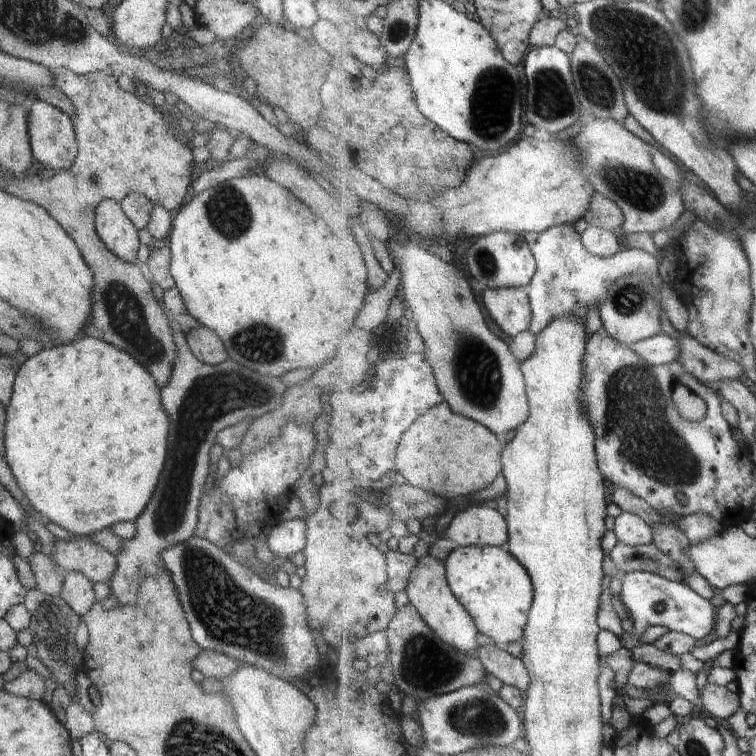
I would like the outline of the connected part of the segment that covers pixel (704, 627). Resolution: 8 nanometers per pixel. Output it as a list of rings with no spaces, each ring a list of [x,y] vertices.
[[[634,571],[626,574],[622,590],[622,600],[634,619],[632,633],[622,640],[623,647],[632,648],[640,645],[639,639],[645,630],[653,626],[668,627],[696,639],[706,638],[717,626],[718,608],[706,600],[684,581],[672,581],[648,571]]]

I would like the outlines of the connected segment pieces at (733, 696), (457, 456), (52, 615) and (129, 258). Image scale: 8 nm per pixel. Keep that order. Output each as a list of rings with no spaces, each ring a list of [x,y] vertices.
[[[710,683],[700,690],[703,708],[707,709],[712,716],[729,720],[735,716],[742,707],[741,694],[734,693],[728,686]]]
[[[445,401],[424,414],[404,434],[397,458],[397,469],[410,484],[435,491],[448,499],[490,489],[503,474],[502,452],[506,447],[506,443],[490,431],[488,446],[482,446],[478,452],[472,450],[474,446],[468,444],[468,438],[482,434],[482,428],[462,414],[456,414],[452,408],[450,402]]]
[[[37,589],[27,593],[23,606],[32,618],[29,631],[38,650],[37,658],[52,672],[52,680],[56,685],[65,685],[72,678],[72,674],[76,674],[75,667],[81,657],[75,644],[75,633],[81,622],[80,616],[76,615],[61,597],[44,595]]]
[[[105,199],[94,210],[95,230],[106,249],[123,262],[136,265],[141,248],[139,231],[115,201]]]

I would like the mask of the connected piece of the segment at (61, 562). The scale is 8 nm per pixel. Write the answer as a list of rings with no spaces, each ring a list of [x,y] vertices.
[[[88,537],[58,539],[52,560],[64,571],[84,574],[92,584],[110,583],[117,570],[116,558]]]

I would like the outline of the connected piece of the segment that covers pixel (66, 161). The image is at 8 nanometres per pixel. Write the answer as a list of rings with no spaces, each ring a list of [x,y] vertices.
[[[37,98],[27,104],[26,114],[29,144],[33,158],[42,163],[46,169],[56,169],[58,172],[73,167],[77,156],[77,141],[71,118],[58,108]]]

